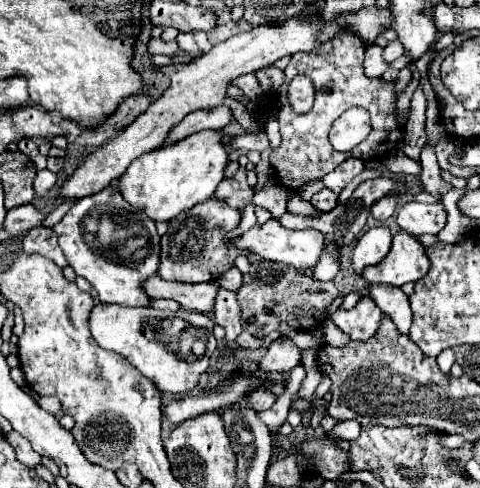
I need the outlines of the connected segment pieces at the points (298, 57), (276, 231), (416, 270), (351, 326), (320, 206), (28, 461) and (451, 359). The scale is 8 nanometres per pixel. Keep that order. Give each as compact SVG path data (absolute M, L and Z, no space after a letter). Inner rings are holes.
M342 33L342 37L336 37L330 41L330 45L322 45L322 49L316 49L314 53L296 53L292 57L292 65L284 71L284 83L280 91L276 93L276 101L280 103L280 109L276 113L276 119L280 121L280 133L282 133L282 145L272 153L272 167L278 175L280 185L286 189L292 189L294 193L300 191L302 185L314 179L322 179L326 173L336 169L344 159L358 157L362 161L380 159L390 149L396 149L400 141L400 123L396 119L396 97L394 97L394 83L382 83L382 79L368 79L364 75L364 45L354 37L352 33ZM294 75L308 75L314 79L316 85L316 101L312 111L306 115L298 115L288 107L288 93L286 87L292 81ZM352 105L364 107L370 111L372 119L372 131L370 135L356 145L352 151L336 151L330 141L328 133L332 123Z
M272 219L264 225L254 225L244 235L236 237L232 241L232 245L238 247L238 249L248 249L250 253L260 255L262 259L292 265L292 267L296 267L298 271L304 273L304 271L312 271L316 267L316 263L320 259L320 253L322 253L322 247L324 247L324 237L322 237L322 233L318 233L314 229L302 229L302 231L286 229L286 227L280 225L280 221Z
M398 231L392 239L392 249L378 265L366 267L364 277L370 283L390 283L402 287L404 283L416 283L430 271L430 261L422 243L406 233Z
M362 297L350 311L336 309L332 321L346 333L350 339L368 341L382 321L382 311L370 297Z
M324 187L322 191L314 193L314 197L310 199L310 203L314 203L314 207L316 207L318 211L330 211L332 207L338 205L338 195L336 195L334 191L330 191L330 189Z
M10 431L10 433L6 433L6 439L10 441L10 445L14 445L14 449L16 449L16 457L18 457L18 461L20 461L22 465L26 465L26 467L30 467L30 469L42 465L42 457L40 457L38 453L34 453L30 441L22 439L20 433Z
M451 348L444 349L436 360L441 371L446 374L450 373L452 365L456 362L455 354Z

